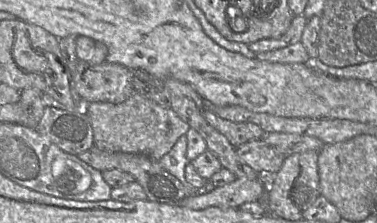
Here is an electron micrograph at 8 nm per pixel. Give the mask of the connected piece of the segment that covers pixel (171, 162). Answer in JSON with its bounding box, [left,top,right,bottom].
[158,135,215,195]

